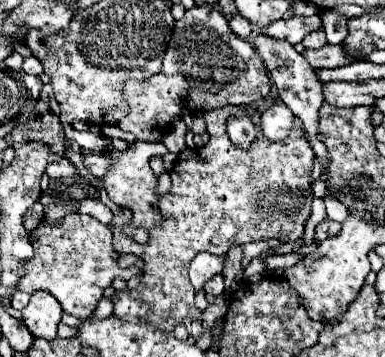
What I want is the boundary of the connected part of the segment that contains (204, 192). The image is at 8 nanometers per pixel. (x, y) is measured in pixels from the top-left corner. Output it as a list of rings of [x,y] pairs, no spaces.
[[[224,107],[220,111],[206,111],[204,115],[210,141],[202,149],[184,149],[172,171],[172,187],[166,195],[160,199],[160,211],[164,215],[164,225],[152,231],[152,241],[146,245],[135,243],[122,233],[123,225],[132,218],[132,213],[125,208],[112,219],[114,249],[124,255],[132,253],[140,259],[144,259],[144,275],[140,285],[134,291],[118,291],[112,297],[114,303],[114,315],[118,319],[124,319],[126,323],[148,323],[156,327],[158,331],[172,333],[176,325],[184,323],[186,317],[192,321],[202,323],[202,311],[194,305],[194,287],[188,279],[188,265],[194,259],[196,253],[206,251],[212,255],[226,255],[230,247],[234,245],[246,245],[250,241],[268,241],[268,239],[284,239],[284,241],[296,241],[304,233],[304,223],[310,217],[310,205],[312,205],[312,189],[310,189],[310,173],[314,167],[314,151],[310,143],[304,137],[300,119],[294,119],[292,133],[278,143],[268,141],[260,131],[256,135],[256,141],[250,145],[250,149],[236,147],[228,133],[226,123],[230,117],[240,117],[240,111],[234,107]]]

